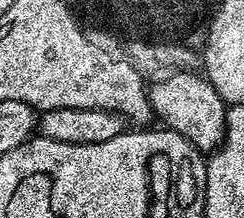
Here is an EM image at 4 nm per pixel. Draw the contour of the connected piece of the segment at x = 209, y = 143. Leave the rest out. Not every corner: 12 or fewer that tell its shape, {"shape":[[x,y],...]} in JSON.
{"shape":[[204,74],[148,88],[154,116],[202,153],[225,139],[227,104]]}

